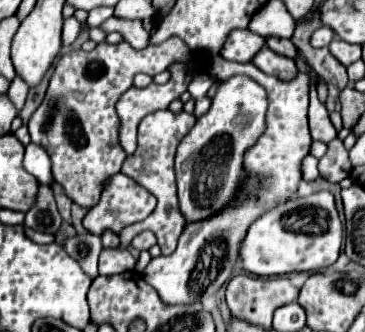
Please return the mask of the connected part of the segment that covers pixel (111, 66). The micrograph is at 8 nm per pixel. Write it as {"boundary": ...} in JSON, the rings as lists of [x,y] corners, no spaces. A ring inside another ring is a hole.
{"boundary":[[[172,37],[164,45],[162,43],[160,45],[148,45],[144,49],[132,49],[126,41],[122,41],[118,45],[110,45],[110,43],[102,41],[90,53],[80,49],[80,51],[66,53],[58,59],[56,69],[50,77],[46,97],[44,97],[42,105],[34,111],[32,119],[28,121],[28,131],[30,131],[32,141],[50,153],[52,175],[54,175],[56,183],[60,183],[66,189],[68,197],[74,203],[84,205],[84,207],[92,207],[94,203],[98,203],[104,179],[110,175],[116,175],[122,169],[122,163],[126,161],[126,153],[124,153],[120,139],[118,139],[120,117],[116,113],[116,103],[122,97],[122,93],[132,87],[134,75],[136,73],[148,73],[154,77],[156,73],[166,71],[166,67],[170,63],[180,61],[180,59],[186,61],[190,55],[192,55],[192,51],[186,47],[186,43],[182,43],[182,39],[178,39],[178,37]]]}

